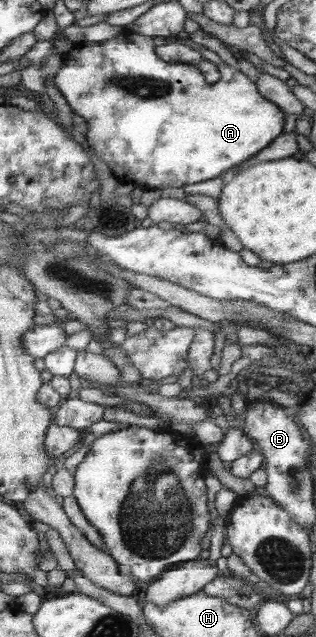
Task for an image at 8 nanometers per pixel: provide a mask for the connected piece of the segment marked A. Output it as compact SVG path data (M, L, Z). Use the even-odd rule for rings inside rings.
M120 32L114 39L100 43L75 45L69 56L64 56L62 67L53 77L53 84L75 115L84 117L87 123L85 138L88 147L111 169L118 182L145 189L184 187L200 181L210 181L226 170L232 169L266 149L274 138L283 134L286 114L264 99L250 81L236 67L230 67L210 49L193 45L206 61L217 65L220 79L208 83L204 74L187 63L168 63L156 55L156 47L176 42L192 45L184 35L152 38L144 35Z

